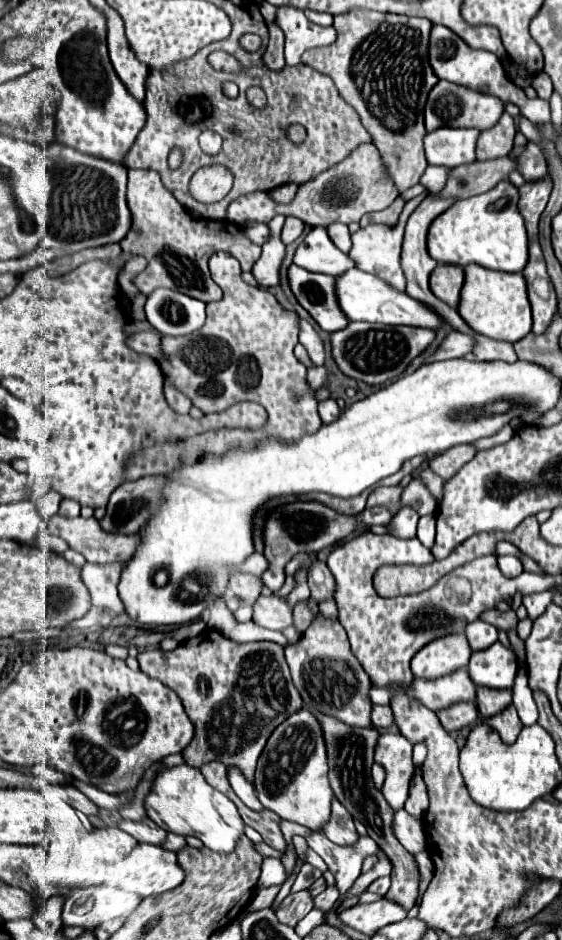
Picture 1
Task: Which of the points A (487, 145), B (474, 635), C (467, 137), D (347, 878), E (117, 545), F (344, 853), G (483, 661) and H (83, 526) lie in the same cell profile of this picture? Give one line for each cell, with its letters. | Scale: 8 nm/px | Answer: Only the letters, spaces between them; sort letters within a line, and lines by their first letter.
A
B
C
D F
E H
G

